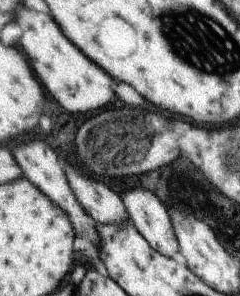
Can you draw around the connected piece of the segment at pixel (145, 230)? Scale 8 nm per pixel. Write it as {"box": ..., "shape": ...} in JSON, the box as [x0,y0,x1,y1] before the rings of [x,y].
{"box":[119,187,181,259],"shape":[[[141,187],[131,188],[119,195],[126,205],[130,220],[145,239],[163,255],[181,259],[180,243],[163,201],[149,189]]]}

